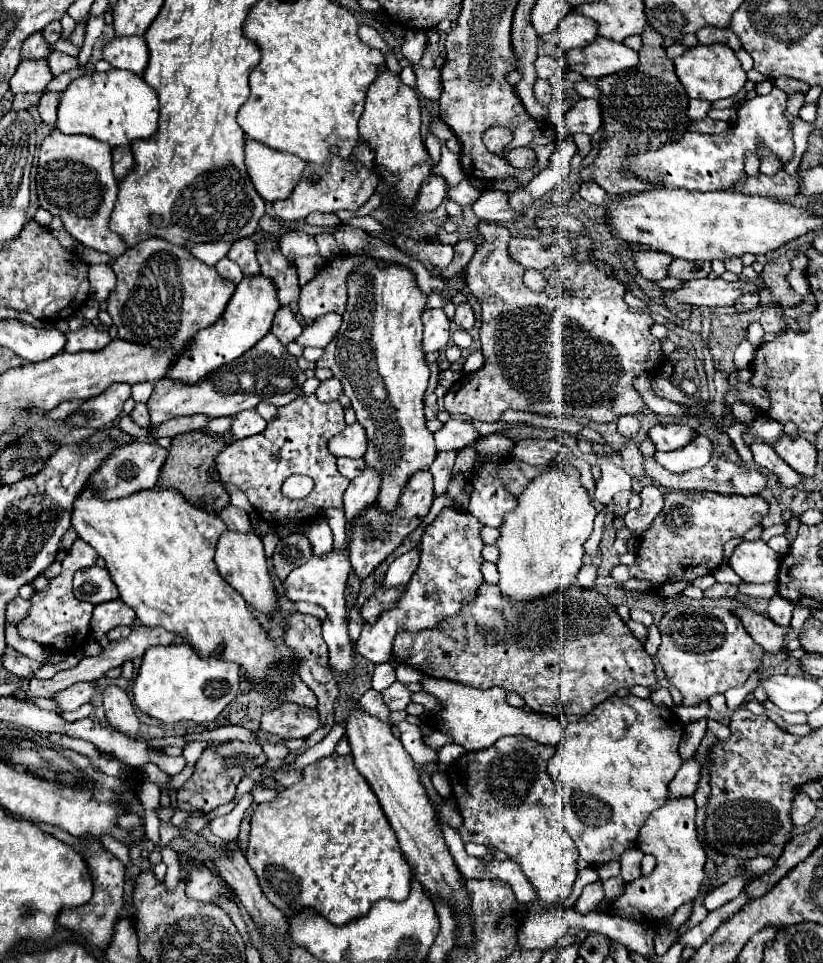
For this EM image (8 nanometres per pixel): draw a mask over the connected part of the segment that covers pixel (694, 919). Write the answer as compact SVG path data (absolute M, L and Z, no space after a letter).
M706 888L704 889L703 893L700 897L696 897L693 901L693 912L690 918L678 929L678 936L681 937L684 935L689 929L693 928L698 923L702 922L704 918L707 916L708 911L702 905L702 901L704 897L711 891L710 889L713 888Z

